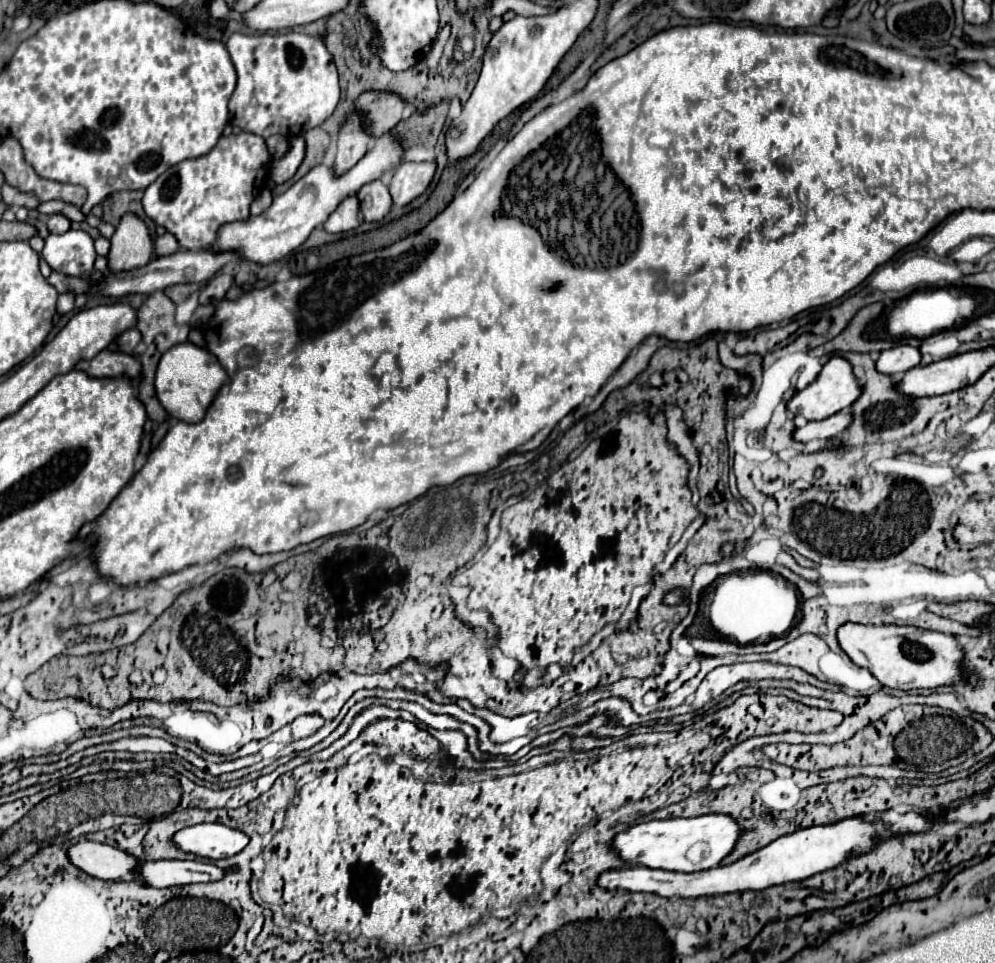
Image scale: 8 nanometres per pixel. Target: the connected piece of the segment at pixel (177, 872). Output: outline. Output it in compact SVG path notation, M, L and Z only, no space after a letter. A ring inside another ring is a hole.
M156 861L142 863L140 879L152 887L178 887L188 883L208 883L220 881L224 877L224 869L214 863L202 861Z

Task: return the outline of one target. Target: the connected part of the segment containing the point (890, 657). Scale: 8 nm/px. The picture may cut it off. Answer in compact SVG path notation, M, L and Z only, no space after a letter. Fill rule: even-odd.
M844 623L838 629L838 643L858 667L868 669L882 685L892 689L910 691L950 687L966 679L962 669L962 657L966 653L954 635L918 627Z

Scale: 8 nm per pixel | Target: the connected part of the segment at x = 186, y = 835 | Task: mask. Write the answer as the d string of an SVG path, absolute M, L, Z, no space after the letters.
M200 823L186 827L174 835L176 845L192 855L208 859L234 857L246 849L250 837L238 829L220 823Z

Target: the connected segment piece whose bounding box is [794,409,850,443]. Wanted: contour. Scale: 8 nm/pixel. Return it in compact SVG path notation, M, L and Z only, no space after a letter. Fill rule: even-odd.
M850 409L834 413L832 417L822 419L822 421L810 421L806 427L796 429L794 439L802 441L802 443L810 443L816 439L826 441L826 439L838 437L842 433L842 429L846 429L846 425L850 425Z

